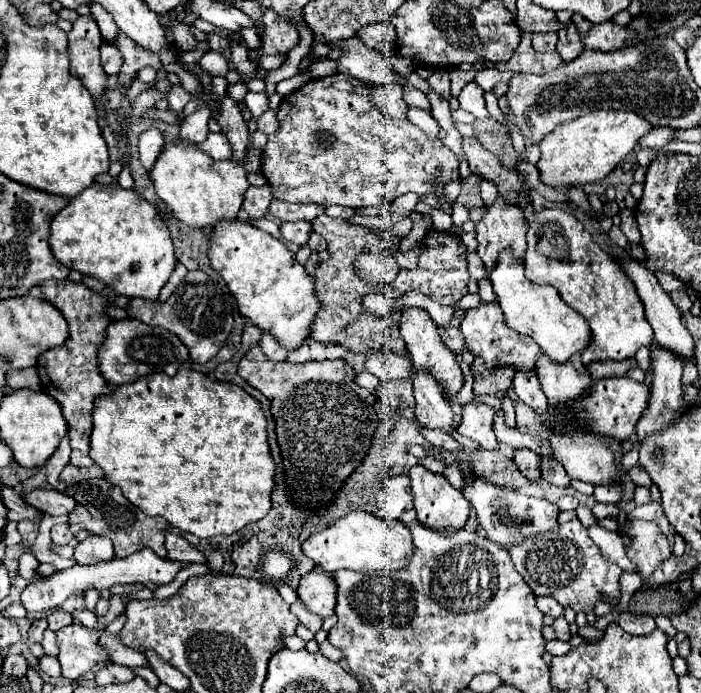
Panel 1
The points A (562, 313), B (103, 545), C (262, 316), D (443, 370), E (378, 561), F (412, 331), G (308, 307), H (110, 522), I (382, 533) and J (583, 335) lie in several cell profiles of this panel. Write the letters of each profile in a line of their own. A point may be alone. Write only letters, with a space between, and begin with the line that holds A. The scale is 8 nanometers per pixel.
A J
B
C G
D F
E I
H

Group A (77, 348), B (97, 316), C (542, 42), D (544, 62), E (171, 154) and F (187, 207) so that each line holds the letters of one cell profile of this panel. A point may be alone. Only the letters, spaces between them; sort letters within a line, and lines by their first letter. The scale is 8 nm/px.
A B
C
D
E F

